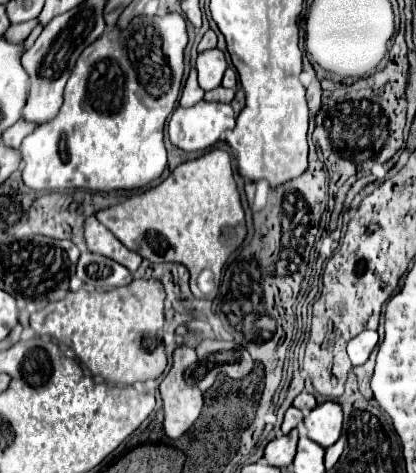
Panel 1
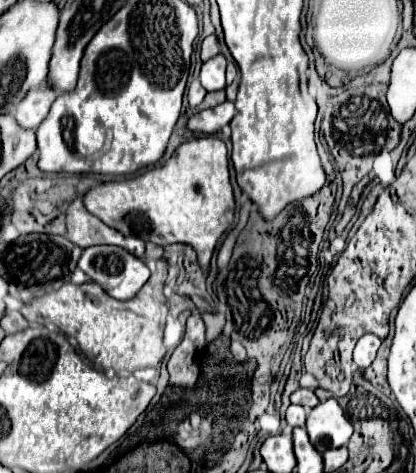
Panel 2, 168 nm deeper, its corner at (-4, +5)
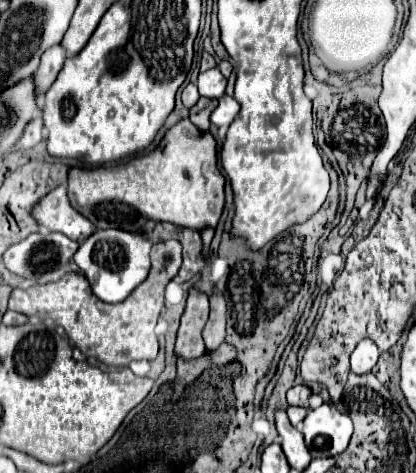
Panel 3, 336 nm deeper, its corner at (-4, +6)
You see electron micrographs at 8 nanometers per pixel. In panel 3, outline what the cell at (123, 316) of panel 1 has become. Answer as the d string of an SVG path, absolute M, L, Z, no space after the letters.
M167 240L153 244L150 252L151 272L143 284L139 284L127 300L119 304L101 302L87 278L83 274L67 274L57 282L33 286L27 290L13 290L9 298L9 308L25 316L51 318L55 324L63 326L73 344L87 358L97 358L107 366L125 368L133 360L155 360L159 352L159 340L155 334L155 324L163 310L163 294L167 282L177 274L181 266L181 244L177 240Z

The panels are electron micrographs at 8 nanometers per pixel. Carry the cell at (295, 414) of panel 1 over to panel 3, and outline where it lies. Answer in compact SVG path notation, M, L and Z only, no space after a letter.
M289 406L289 410L287 410L287 416L289 416L291 424L293 424L297 430L301 428L301 422L303 422L305 414L307 414L307 410L305 410L305 408L299 408L299 406Z

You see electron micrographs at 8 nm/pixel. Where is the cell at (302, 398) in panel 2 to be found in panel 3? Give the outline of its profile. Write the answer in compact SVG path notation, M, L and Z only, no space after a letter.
M299 384L287 392L287 402L289 402L289 406L309 408L309 396L311 396L311 390L305 384Z

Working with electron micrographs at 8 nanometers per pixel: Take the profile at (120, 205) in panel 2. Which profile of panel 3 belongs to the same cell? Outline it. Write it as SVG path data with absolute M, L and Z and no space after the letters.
M189 120L173 126L165 134L161 148L131 158L127 164L71 168L67 188L73 208L97 228L115 226L127 232L139 232L145 226L145 218L201 232L217 226L225 206L225 176L217 166L217 140Z

